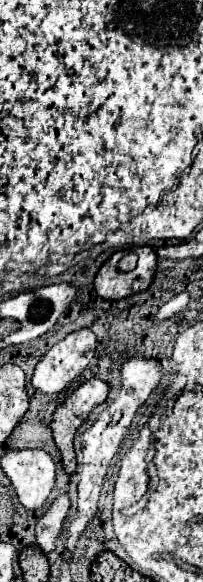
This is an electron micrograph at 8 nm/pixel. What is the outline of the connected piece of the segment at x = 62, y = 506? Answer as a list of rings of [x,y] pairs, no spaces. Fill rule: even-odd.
[[[60,496],[38,518],[36,538],[38,538],[38,546],[44,552],[52,552],[56,548],[56,542],[58,542],[62,530],[64,530],[64,522],[68,520],[68,514],[70,514],[70,498],[68,496]]]

